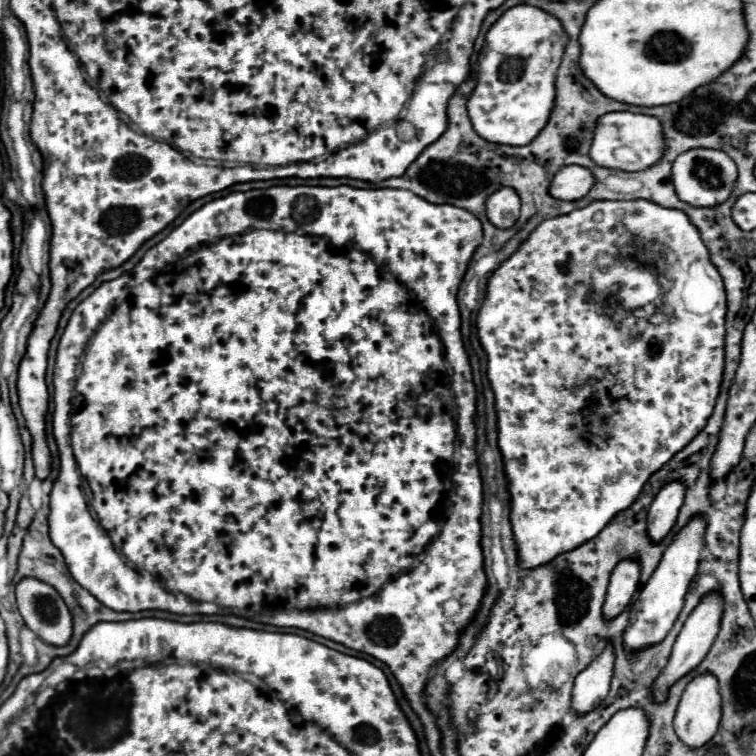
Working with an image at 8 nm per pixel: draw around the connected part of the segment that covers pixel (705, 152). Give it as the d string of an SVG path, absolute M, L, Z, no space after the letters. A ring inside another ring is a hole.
M690 149L676 157L672 165L672 183L678 197L692 207L716 207L728 201L738 179L736 163L718 149Z

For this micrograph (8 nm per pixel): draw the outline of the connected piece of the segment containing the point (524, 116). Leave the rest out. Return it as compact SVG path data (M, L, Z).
M526 3L508 9L486 33L486 47L478 57L478 85L468 99L474 131L490 143L518 147L532 143L550 121L556 73L566 45L566 31L554 15Z

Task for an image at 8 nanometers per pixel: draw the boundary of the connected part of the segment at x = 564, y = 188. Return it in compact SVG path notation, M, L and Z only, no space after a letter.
M568 165L566 169L562 169L562 173L558 173L558 177L554 177L550 185L550 193L552 197L562 201L578 201L584 195L588 195L594 183L596 179L590 173L590 169L580 165Z

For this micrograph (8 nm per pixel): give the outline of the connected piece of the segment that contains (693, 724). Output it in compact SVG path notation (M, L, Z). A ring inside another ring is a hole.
M710 671L696 675L686 685L680 705L678 705L678 711L676 711L676 717L674 717L674 729L676 729L678 737L690 747L704 745L718 731L720 717L722 717L722 697L720 697L720 689L718 689L718 679Z

